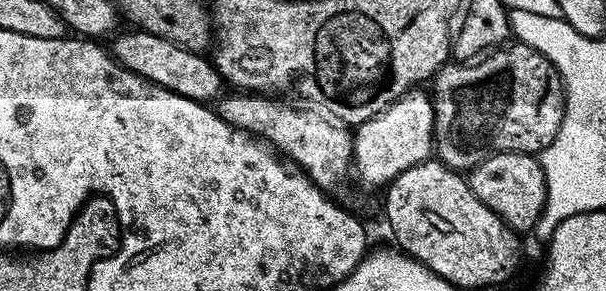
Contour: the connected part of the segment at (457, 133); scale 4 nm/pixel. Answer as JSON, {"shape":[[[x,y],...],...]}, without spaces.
{"shape":[[[522,43],[504,44],[470,63],[448,63],[435,74],[433,102],[435,111],[433,153],[438,160],[456,171],[476,169],[486,157],[494,153],[542,153],[557,131],[561,131],[563,110],[567,98],[563,92],[563,80],[553,63],[544,53]]]}

